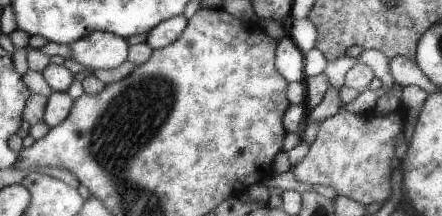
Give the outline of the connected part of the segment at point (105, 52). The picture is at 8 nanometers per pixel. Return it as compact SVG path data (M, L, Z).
M91 32L68 46L72 58L92 71L113 69L128 59L128 40L111 32Z

